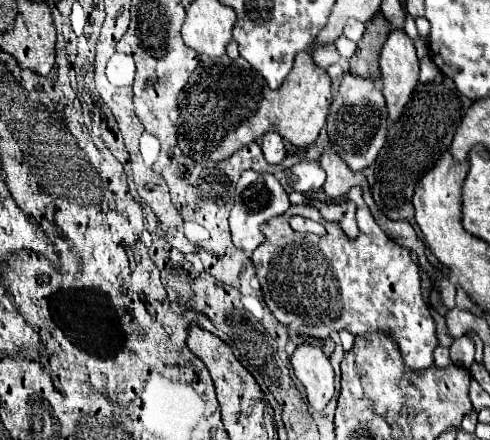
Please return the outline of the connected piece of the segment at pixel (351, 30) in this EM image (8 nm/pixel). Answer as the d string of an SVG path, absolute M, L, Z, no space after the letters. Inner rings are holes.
M348 20L348 24L346 24L346 28L344 28L344 36L346 38L350 38L352 42L358 42L362 36L364 36L364 24L362 22L358 22L358 20Z

